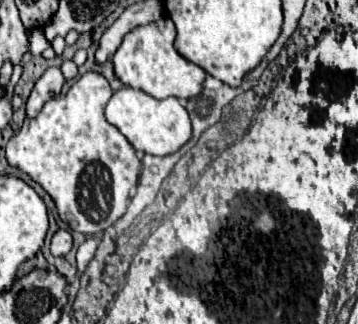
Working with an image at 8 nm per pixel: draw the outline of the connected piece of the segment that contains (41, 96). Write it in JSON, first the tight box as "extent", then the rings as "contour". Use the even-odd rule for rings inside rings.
{"extent":[26,66,64,118],"contour":[[[50,66],[50,68],[42,74],[42,78],[36,82],[34,90],[32,90],[30,96],[28,96],[26,116],[28,116],[28,118],[34,118],[48,100],[59,96],[62,84],[64,84],[64,76],[62,76],[60,68]]]}

